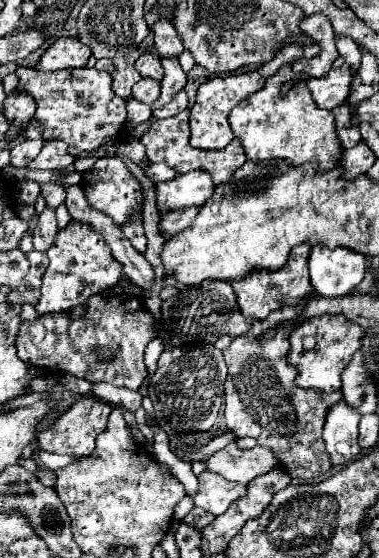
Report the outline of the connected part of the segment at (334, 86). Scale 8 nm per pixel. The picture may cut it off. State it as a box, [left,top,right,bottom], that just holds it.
[306,63,352,109]

